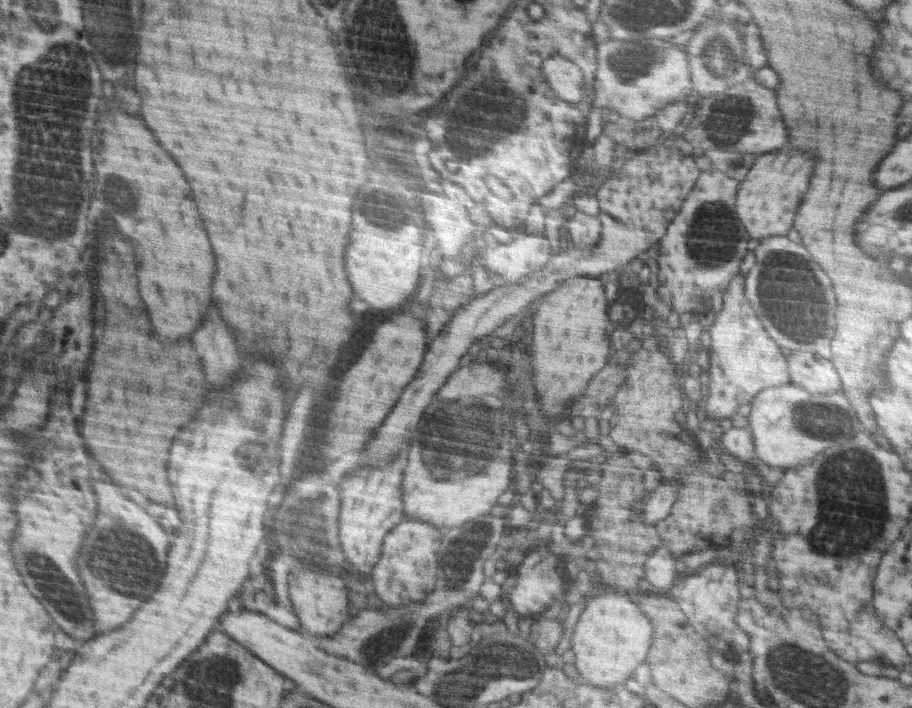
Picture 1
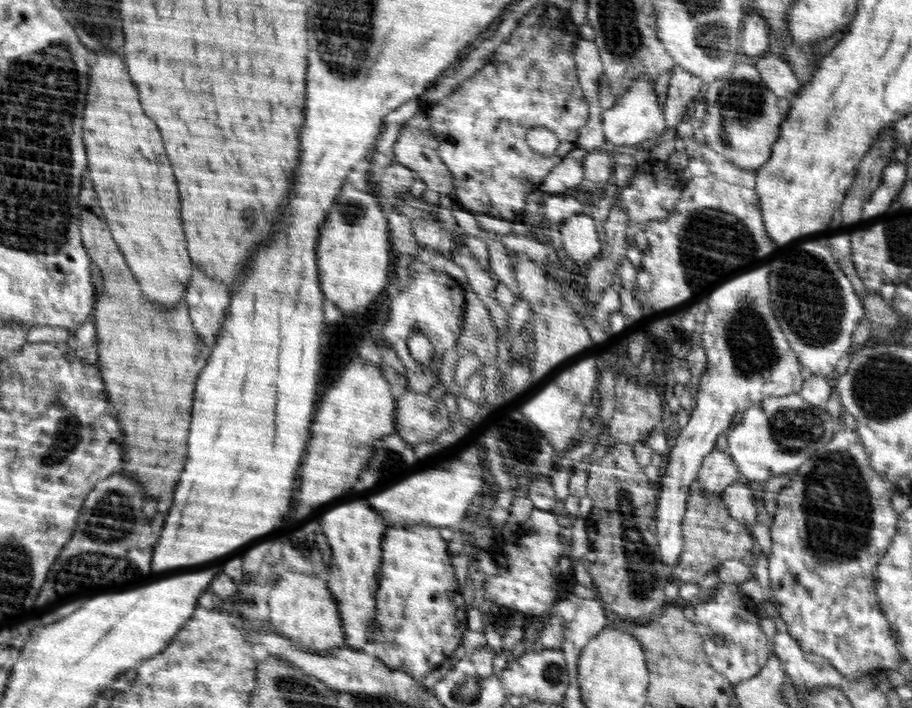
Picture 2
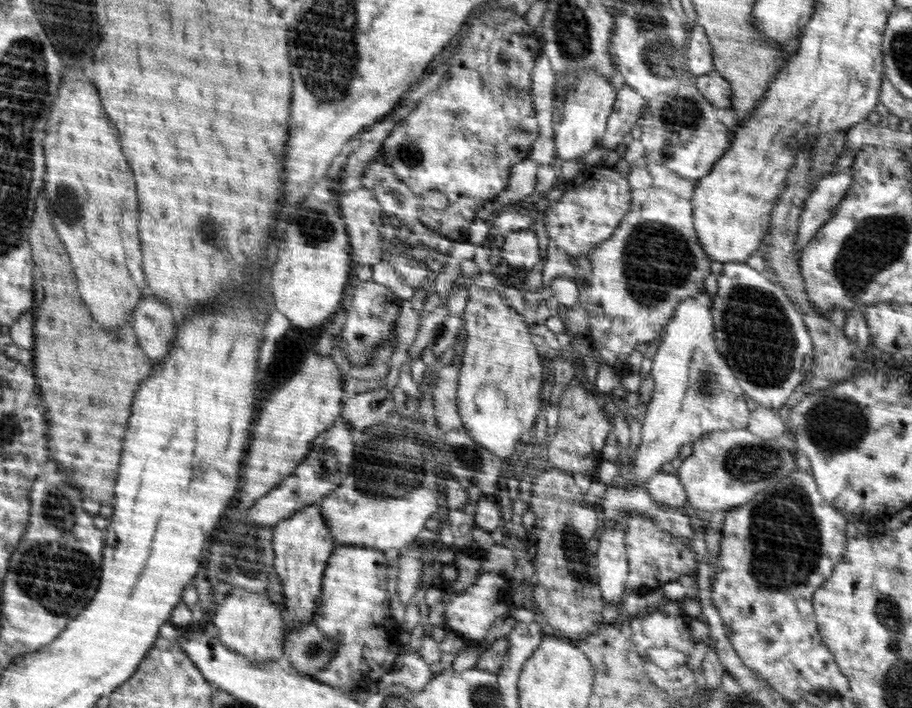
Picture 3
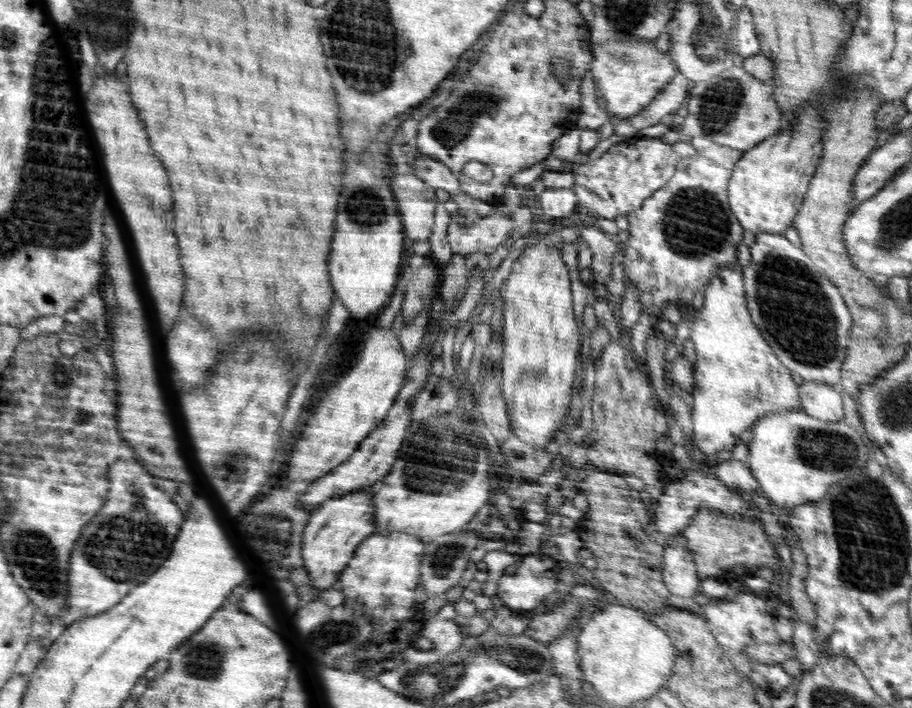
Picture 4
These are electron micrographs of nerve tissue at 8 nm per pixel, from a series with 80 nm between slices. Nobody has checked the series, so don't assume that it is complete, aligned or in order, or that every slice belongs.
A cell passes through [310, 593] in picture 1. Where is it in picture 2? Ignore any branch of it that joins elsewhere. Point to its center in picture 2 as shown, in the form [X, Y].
[305, 611]

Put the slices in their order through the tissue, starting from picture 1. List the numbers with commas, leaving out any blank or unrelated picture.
1, 4, 3, 2

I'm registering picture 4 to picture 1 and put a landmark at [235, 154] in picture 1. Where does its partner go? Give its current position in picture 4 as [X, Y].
[220, 154]

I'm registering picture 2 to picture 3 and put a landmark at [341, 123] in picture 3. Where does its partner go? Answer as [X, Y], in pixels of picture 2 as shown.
[367, 106]

